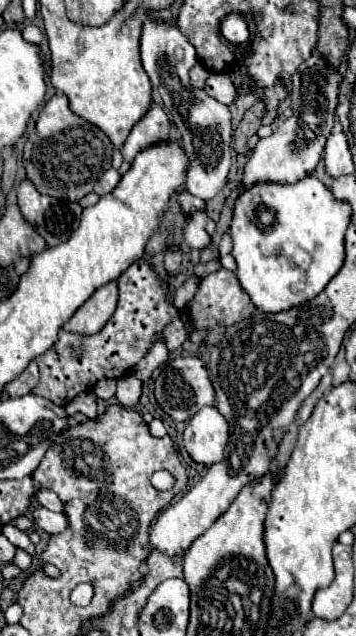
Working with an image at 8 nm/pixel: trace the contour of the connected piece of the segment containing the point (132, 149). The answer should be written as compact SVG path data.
M151 103L149 111L133 125L133 129L131 129L125 145L121 147L123 159L133 161L135 155L143 147L147 147L151 143L157 143L157 141L169 139L169 129L171 129L171 121L165 115L163 107L157 105L157 103Z

